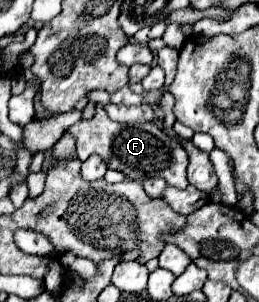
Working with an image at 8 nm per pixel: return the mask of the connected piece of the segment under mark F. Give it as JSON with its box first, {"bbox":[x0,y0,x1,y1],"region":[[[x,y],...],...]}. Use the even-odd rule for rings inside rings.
{"bbox":[69,106,189,188],"region":[[[103,106],[97,108],[97,114],[93,116],[93,120],[89,122],[77,122],[69,128],[69,132],[75,136],[77,140],[77,158],[81,162],[85,162],[91,154],[97,154],[103,158],[103,162],[107,164],[107,168],[115,168],[115,170],[121,170],[127,178],[131,180],[143,180],[145,176],[161,176],[167,180],[169,186],[175,186],[175,188],[187,188],[187,164],[189,164],[189,158],[187,158],[187,152],[183,146],[179,146],[177,142],[173,142],[167,134],[163,134],[155,124],[151,122],[145,122],[145,124],[119,124],[119,122],[113,122],[105,112],[103,112]]]}

